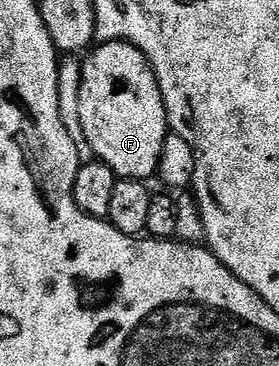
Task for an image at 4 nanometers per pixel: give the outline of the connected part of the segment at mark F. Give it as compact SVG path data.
M99 42L85 56L80 81L80 125L84 129L84 137L88 137L88 145L92 145L95 160L107 163L118 179L150 181L157 176L158 162L168 134L166 106L158 79L139 47L130 43Z

